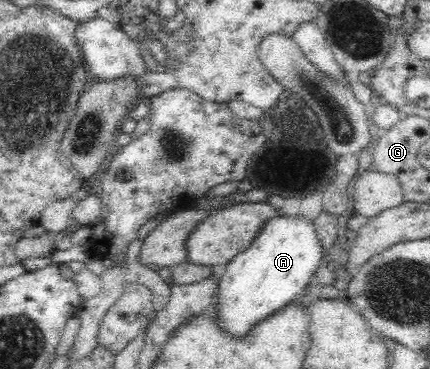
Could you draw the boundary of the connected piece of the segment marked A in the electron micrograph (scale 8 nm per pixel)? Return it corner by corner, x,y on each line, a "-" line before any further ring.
300,213
297,214
280,214
271,216
261,229
255,234
254,240
250,246
239,252
228,263
227,269
223,276
218,280
218,295
216,296
216,318
220,327
231,336
245,336
261,318
267,318
269,314
281,310
289,302
298,298
299,293
307,281
315,276
316,270
325,260
324,246
322,246
315,223
313,220
303,218

